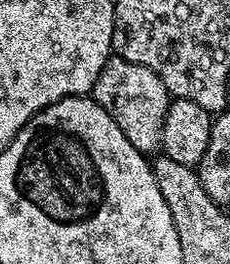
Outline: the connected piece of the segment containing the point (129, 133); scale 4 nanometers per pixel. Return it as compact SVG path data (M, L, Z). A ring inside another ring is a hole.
M111 55L106 68L100 70L92 89L92 99L124 130L124 138L143 154L157 153L162 146L162 127L170 109L170 91L148 66L128 62L123 56Z

